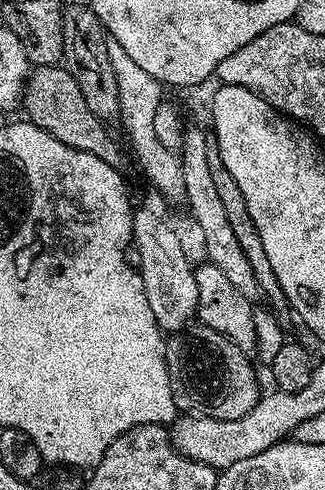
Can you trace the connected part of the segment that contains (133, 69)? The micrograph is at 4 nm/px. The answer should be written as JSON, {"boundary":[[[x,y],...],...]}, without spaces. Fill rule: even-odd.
{"boundary":[[[109,40],[110,63],[113,64],[114,74],[118,83],[118,103],[120,104],[119,124],[124,124],[124,129],[128,132],[128,141],[132,144],[132,149],[136,152],[136,161],[140,164],[142,172],[148,176],[153,187],[164,197],[169,197],[178,203],[184,201],[184,183],[182,181],[182,167],[179,156],[175,152],[167,149],[158,141],[154,133],[154,115],[157,114],[158,107],[162,100],[162,86],[154,75],[149,75],[143,67],[138,67],[130,55],[126,55],[122,43]]]}

